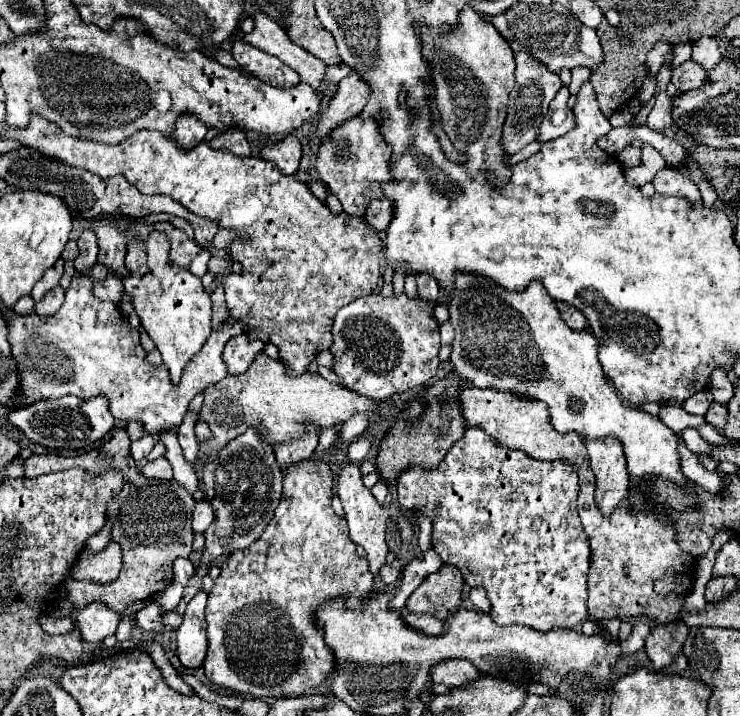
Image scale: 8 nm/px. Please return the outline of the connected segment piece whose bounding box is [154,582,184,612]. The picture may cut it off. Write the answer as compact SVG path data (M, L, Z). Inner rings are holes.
M172 582L162 594L154 596L154 602L158 602L158 604L164 608L164 612L170 612L170 610L174 610L176 604L180 602L180 598L182 598L182 590L184 590L184 588L182 588L180 584Z

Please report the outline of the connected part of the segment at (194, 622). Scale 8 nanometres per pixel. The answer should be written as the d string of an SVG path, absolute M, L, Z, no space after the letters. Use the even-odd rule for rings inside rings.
M198 592L186 606L184 620L176 632L178 658L186 668L202 666L206 656L206 592Z

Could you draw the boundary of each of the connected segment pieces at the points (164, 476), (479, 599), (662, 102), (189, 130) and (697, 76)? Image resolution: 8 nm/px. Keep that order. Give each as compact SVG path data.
M158 458L154 462L146 462L142 466L142 474L146 478L156 478L156 480L172 480L172 464L166 458Z
M472 588L469 592L470 601L482 612L490 612L490 602L488 602L487 593L484 588Z
M660 92L656 96L656 104L648 116L648 128L662 134L666 128L670 128L674 124L672 120L672 114L670 114L670 102L672 98L666 96L666 92Z
M180 114L180 118L176 118L176 142L182 148L192 148L196 144L200 144L204 140L208 132L208 126L204 126L204 122L200 122L194 114Z
M688 60L672 70L672 84L680 92L700 88L704 82L706 82L706 70L700 64L696 64L694 60Z

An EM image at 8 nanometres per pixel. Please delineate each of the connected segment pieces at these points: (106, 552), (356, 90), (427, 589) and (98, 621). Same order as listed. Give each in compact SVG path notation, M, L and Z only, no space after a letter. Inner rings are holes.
M110 542L98 554L82 550L72 568L72 578L96 584L108 584L118 578L120 568L122 568L122 550L116 542Z
M350 72L344 80L340 80L336 96L330 100L326 110L318 114L318 140L324 142L328 138L328 130L340 126L348 118L356 118L368 102L368 84L354 72Z
M442 564L442 568L430 574L408 598L406 610L426 612L436 618L448 618L460 608L464 590L462 574L456 566Z
M92 602L82 610L72 610L70 618L78 622L82 640L90 644L98 644L106 636L112 636L120 622L120 616L106 608L102 602Z

